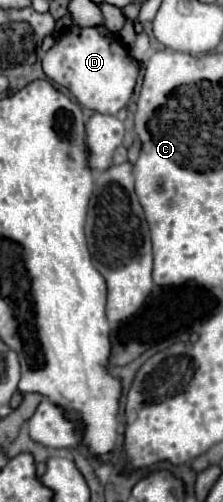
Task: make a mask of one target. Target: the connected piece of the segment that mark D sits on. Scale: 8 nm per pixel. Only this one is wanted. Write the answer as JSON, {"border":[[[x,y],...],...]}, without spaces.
{"border":[[[69,27],[55,45],[43,55],[43,71],[47,77],[71,91],[79,105],[107,115],[117,115],[133,95],[139,67],[129,49],[117,41],[105,27]]]}

